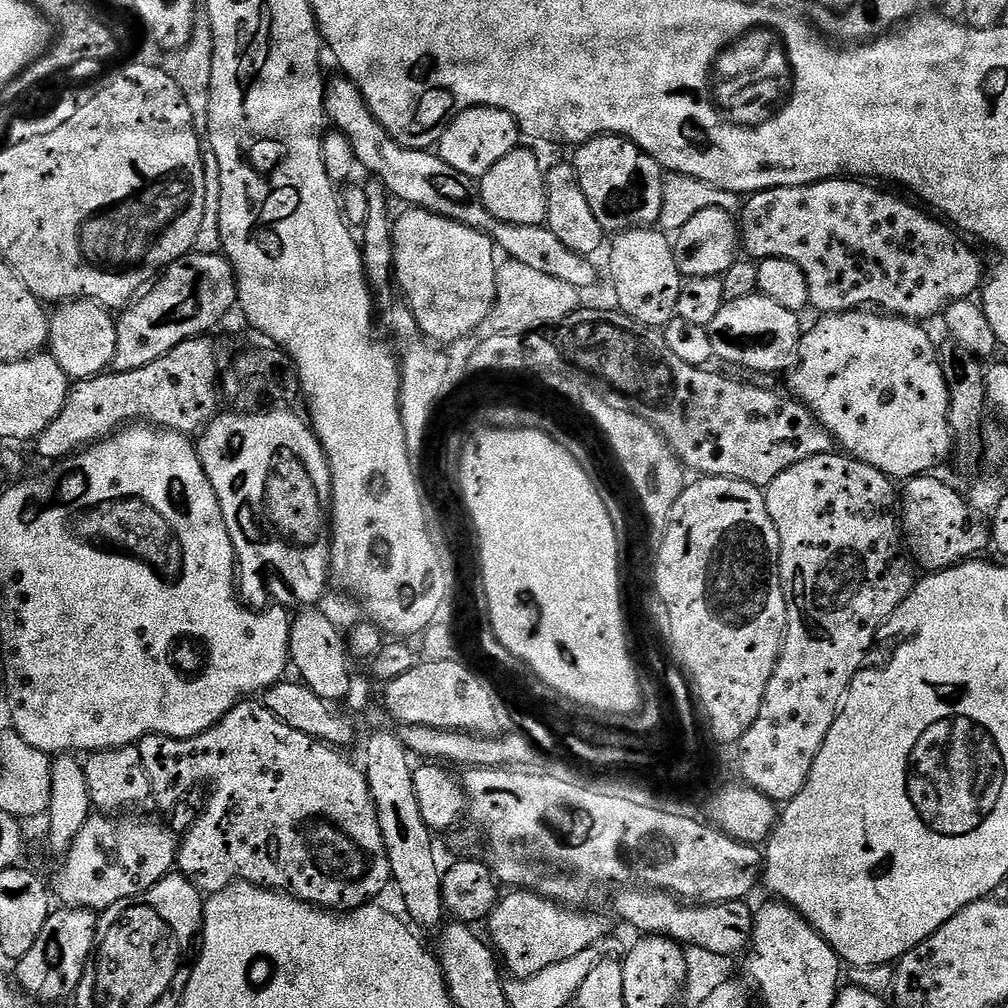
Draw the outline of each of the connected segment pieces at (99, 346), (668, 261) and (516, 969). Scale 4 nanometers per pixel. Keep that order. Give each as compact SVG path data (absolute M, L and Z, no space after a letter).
M73 300L59 305L60 308L50 316L47 347L58 366L68 375L69 381L89 380L91 376L101 375L112 368L112 359L116 356L116 320L113 313L102 304L91 300Z
M655 227L631 228L613 240L612 284L616 287L619 311L642 326L662 330L676 317L682 287L678 262L672 253L673 241Z
M512 890L501 895L495 910L488 915L487 939L498 953L503 967L507 971L509 968L515 979L525 980L546 970L546 966L566 962L566 958L574 958L574 954L582 954L582 950L595 948L601 943L599 940L608 932L607 918L580 911L584 910L547 900L536 892Z

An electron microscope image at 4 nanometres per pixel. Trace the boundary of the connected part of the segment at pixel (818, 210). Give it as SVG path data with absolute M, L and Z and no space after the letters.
M837 178L823 180L817 184L807 184L806 186L767 188L764 192L751 193L743 201L742 207L738 212L740 243L743 251L756 262L769 260L770 258L786 258L790 262L794 262L794 266L798 266L798 270L802 270L802 274L806 274L806 286L810 286L809 305L813 309L816 307L817 313L820 314L872 309L913 322L928 322L924 320L930 319L931 316L939 317L954 302L975 297L981 291L986 279L986 264L980 261L979 254L971 248L973 245L955 227L949 226L943 219L929 214L923 207L917 206L915 203L912 203L913 205L907 204L906 201L899 200L898 197L891 196L888 192L879 192L878 189L871 188L871 186L876 187L871 183L861 182L856 178Z

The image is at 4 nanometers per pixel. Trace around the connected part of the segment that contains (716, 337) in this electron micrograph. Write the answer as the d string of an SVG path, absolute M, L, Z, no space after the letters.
M759 294L727 301L707 327L715 359L752 372L783 373L793 367L800 346L800 319L797 313L786 310L786 306L778 306L778 302L770 302L770 298Z

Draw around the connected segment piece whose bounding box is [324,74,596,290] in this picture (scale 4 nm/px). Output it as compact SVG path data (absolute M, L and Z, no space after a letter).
M342 74L337 77L329 79L325 87L325 115L331 123L335 123L333 125L339 131L350 138L361 169L378 177L390 193L406 202L405 205L425 208L428 212L445 216L454 222L462 222L462 226L470 226L486 234L509 260L517 260L541 274L562 279L567 285L579 290L595 286L596 268L589 257L569 252L566 246L562 246L562 242L558 242L558 234L554 234L544 224L514 226L494 218L494 214L486 210L486 202L482 202L480 189L473 177L458 174L458 170L454 170L454 166L446 163L435 151L403 147L377 122L356 84Z

